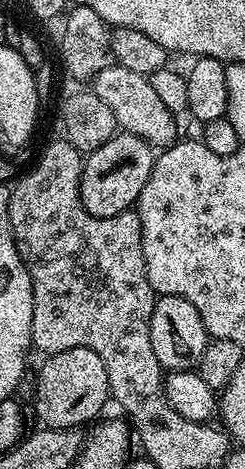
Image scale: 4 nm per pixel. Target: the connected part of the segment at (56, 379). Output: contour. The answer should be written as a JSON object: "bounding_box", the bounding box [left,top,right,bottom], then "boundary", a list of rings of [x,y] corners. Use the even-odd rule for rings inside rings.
{"bounding_box":[36,345,110,429],"boundary":[[[75,345],[73,349],[51,354],[45,361],[48,362],[36,377],[39,424],[50,429],[80,429],[95,422],[101,416],[99,413],[103,411],[104,404],[110,401],[106,367],[102,359],[98,359],[94,351]]]}

